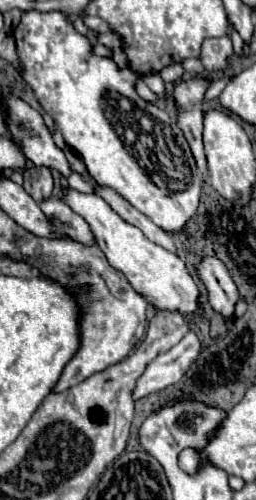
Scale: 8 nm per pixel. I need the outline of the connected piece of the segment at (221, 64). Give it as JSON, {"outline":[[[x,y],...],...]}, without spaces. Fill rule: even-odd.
{"outline":[[[229,35],[215,37],[215,39],[203,41],[199,61],[203,63],[203,67],[209,73],[213,73],[213,71],[219,71],[219,69],[225,69],[227,67],[231,53],[233,53],[233,47],[231,47]]]}

